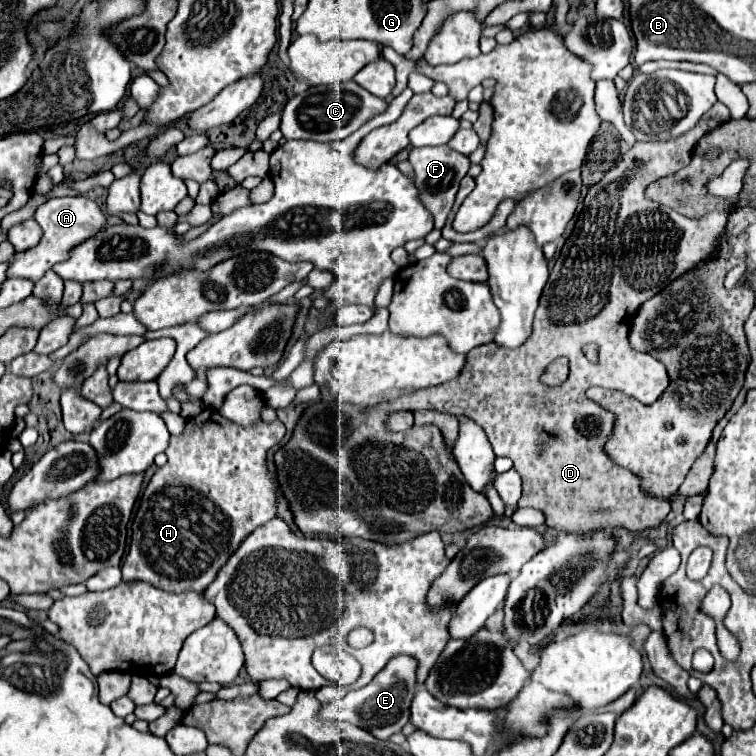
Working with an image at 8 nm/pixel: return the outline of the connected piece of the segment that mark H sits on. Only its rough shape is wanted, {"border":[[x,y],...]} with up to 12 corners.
{"border":[[204,410],[132,522],[124,582],[204,592],[278,514],[282,422]]}

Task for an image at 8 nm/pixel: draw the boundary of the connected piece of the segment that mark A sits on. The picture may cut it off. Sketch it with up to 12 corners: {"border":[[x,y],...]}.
{"border":[[86,196],[36,210],[38,246],[14,254],[8,278],[40,280],[108,224]]}

